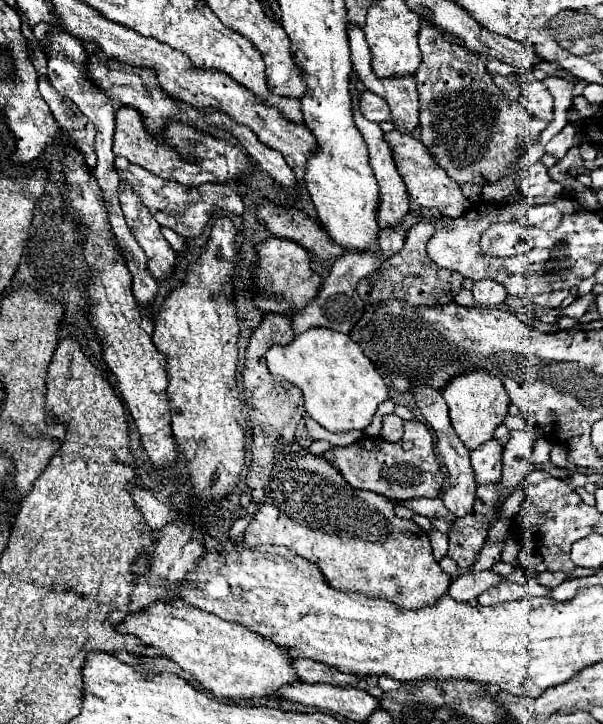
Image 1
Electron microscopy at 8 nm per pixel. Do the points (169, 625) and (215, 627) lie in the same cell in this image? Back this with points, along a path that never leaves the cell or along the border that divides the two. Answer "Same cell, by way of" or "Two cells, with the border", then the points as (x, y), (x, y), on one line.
Same cell, by way of (197, 637)

